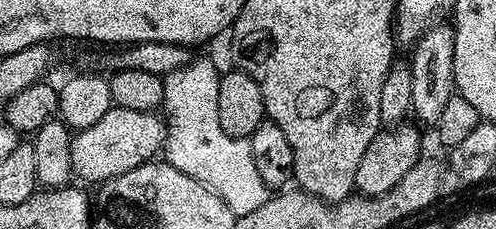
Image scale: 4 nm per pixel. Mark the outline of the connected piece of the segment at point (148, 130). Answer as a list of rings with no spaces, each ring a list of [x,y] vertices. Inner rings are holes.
[[[111,105],[111,108],[108,112],[104,112],[104,116],[100,116],[100,120],[96,120],[96,124],[92,124],[92,128],[84,128],[83,130],[77,131],[73,135],[74,143],[72,144],[72,168],[74,169],[74,174],[77,177],[82,177],[86,182],[94,182],[93,184],[101,184],[103,182],[108,181],[109,178],[115,178],[116,176],[120,176],[124,172],[132,172],[132,168],[140,168],[140,164],[144,164],[145,162],[151,161],[155,157],[154,154],[163,149],[166,144],[166,124],[161,113],[145,110],[145,112],[136,112],[132,108],[124,108],[123,106]]]

